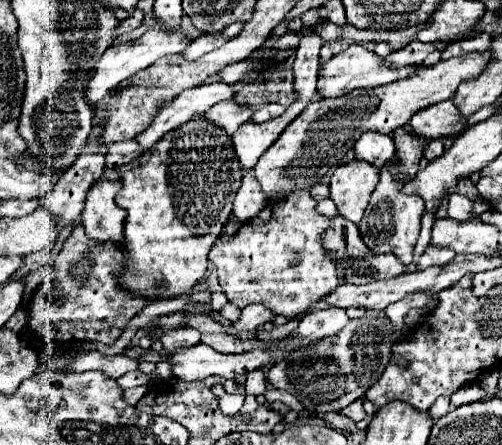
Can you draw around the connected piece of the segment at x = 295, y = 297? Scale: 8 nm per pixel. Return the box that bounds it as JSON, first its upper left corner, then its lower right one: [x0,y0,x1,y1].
[208,187,337,319]

